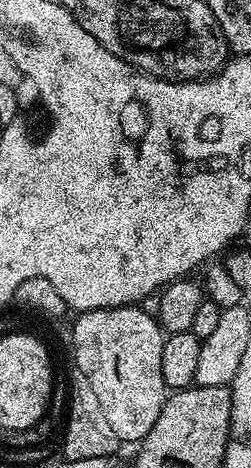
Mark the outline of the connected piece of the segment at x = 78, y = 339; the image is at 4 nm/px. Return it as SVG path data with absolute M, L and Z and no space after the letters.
M143 307L127 308L95 308L89 312L79 313L75 317L76 325L72 328L72 356L76 359L79 375L90 382L90 390L94 390L94 398L98 398L98 406L102 414L106 414L106 422L110 422L110 430L122 442L139 442L146 434L150 434L150 426L162 414L162 406L170 395L170 389L162 378L162 346L166 335L155 315L145 312Z

